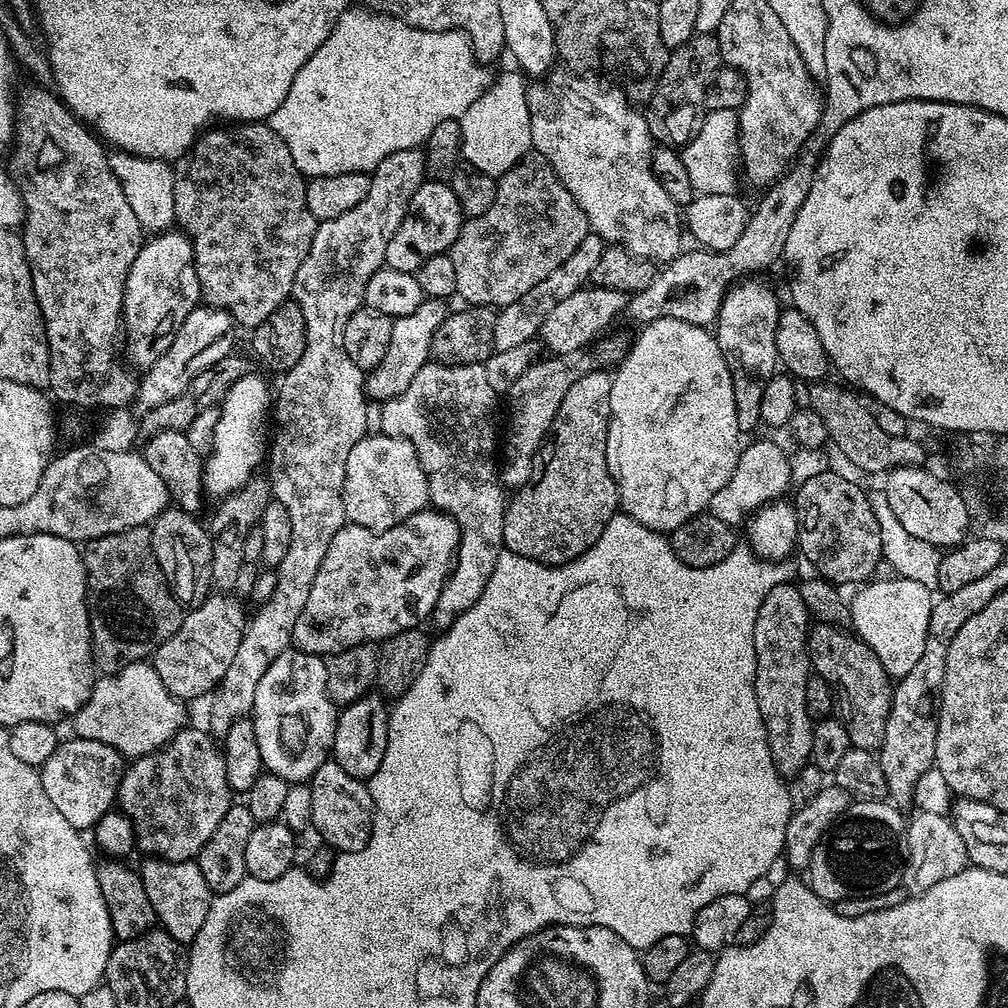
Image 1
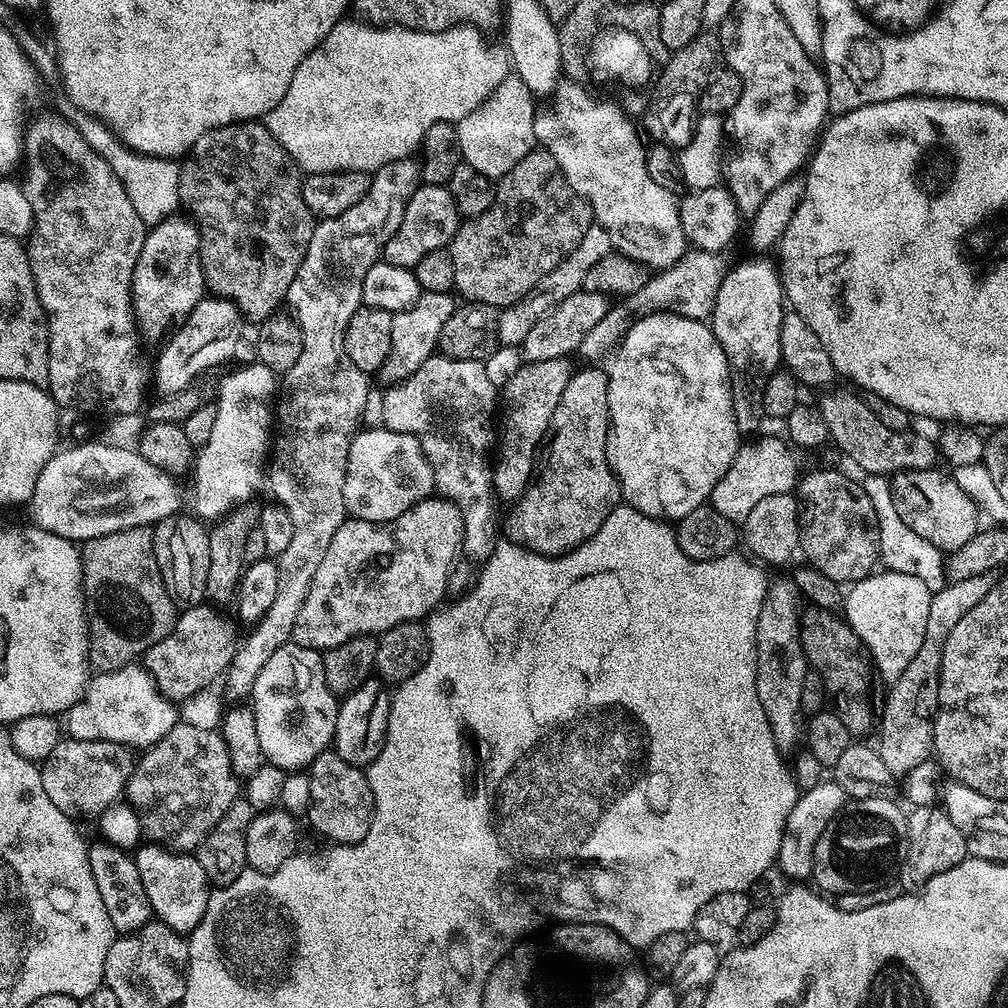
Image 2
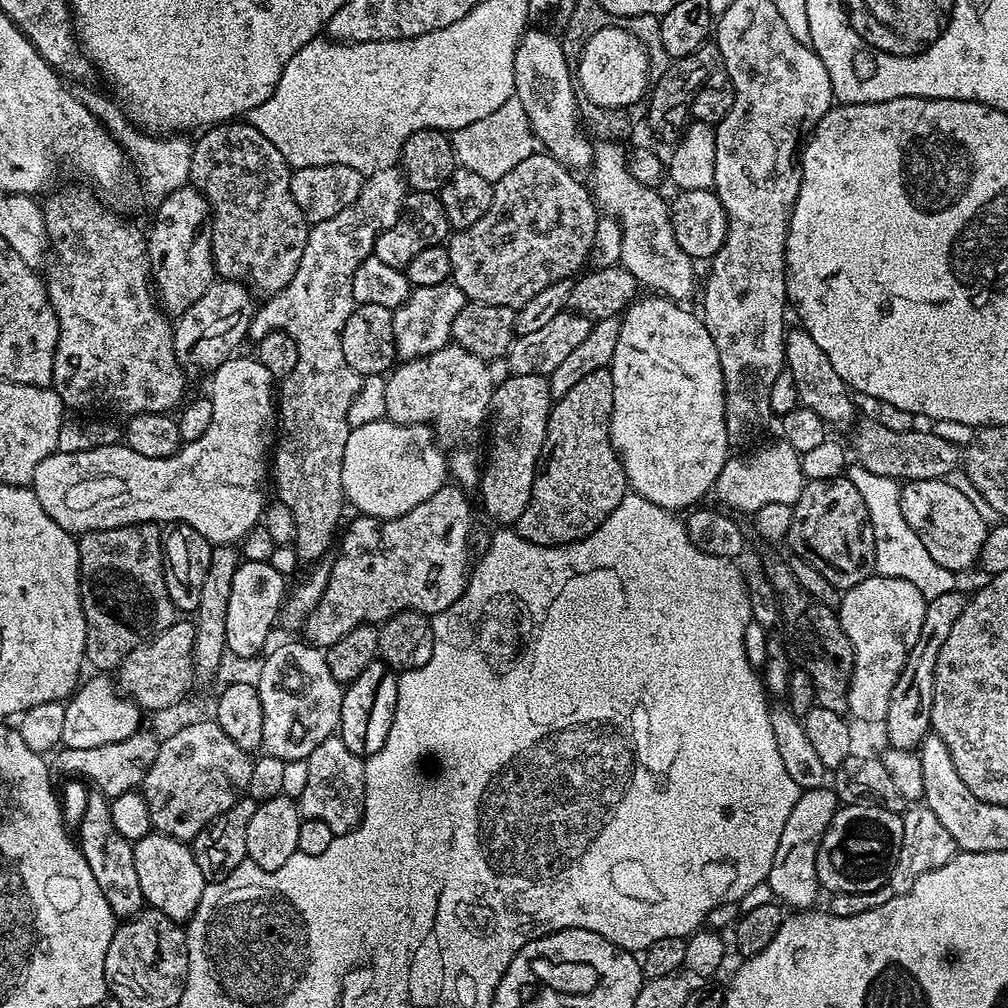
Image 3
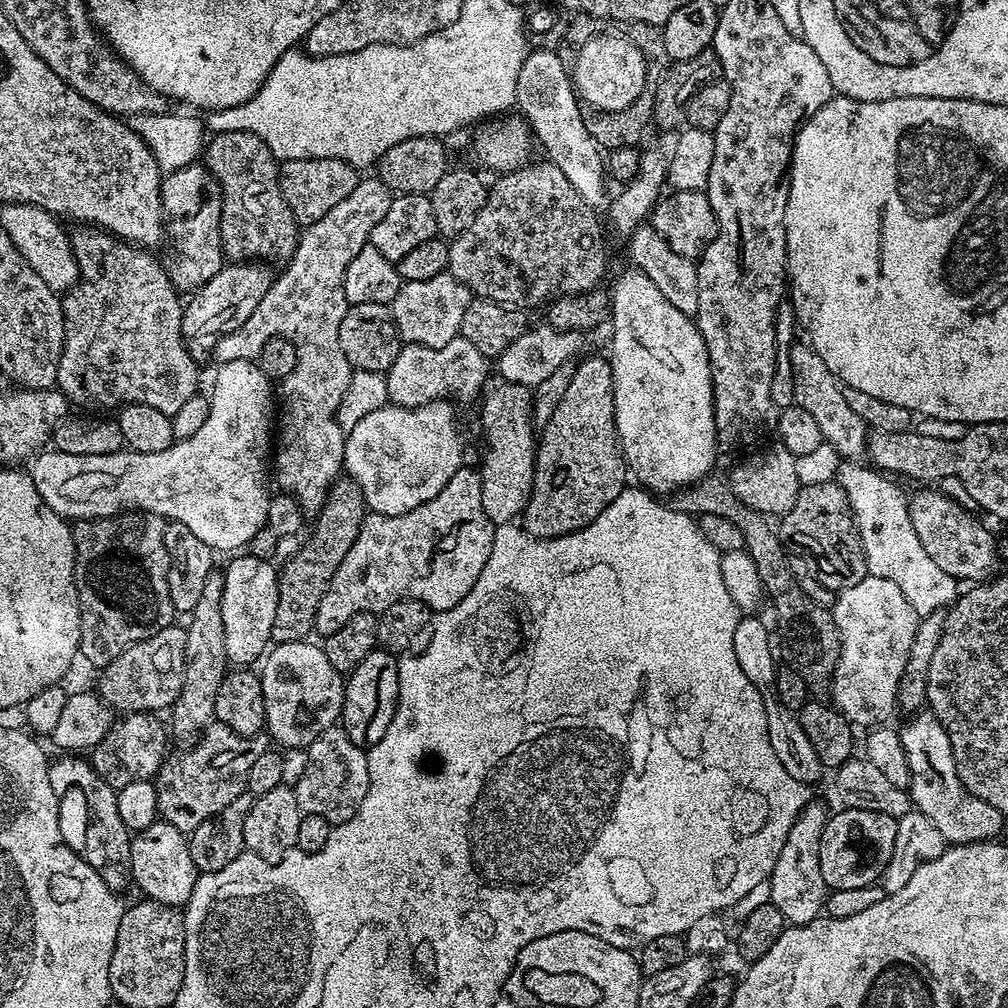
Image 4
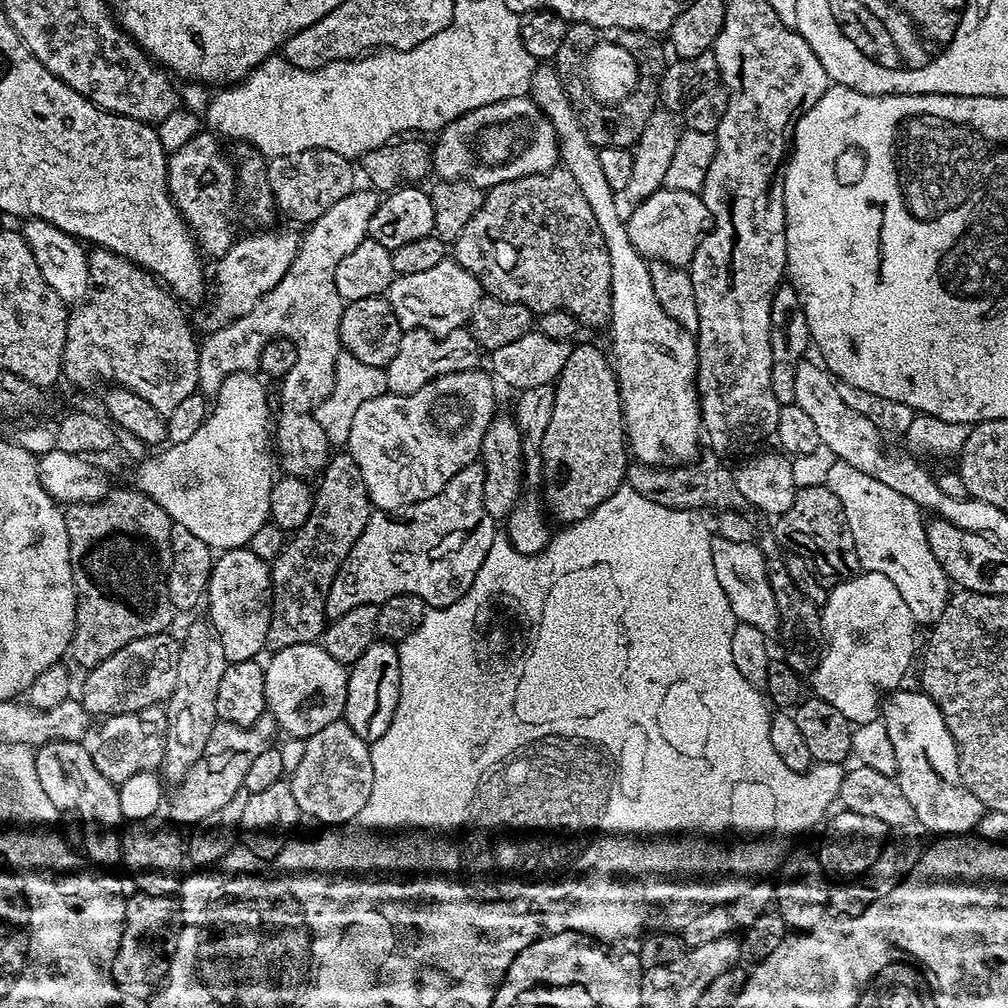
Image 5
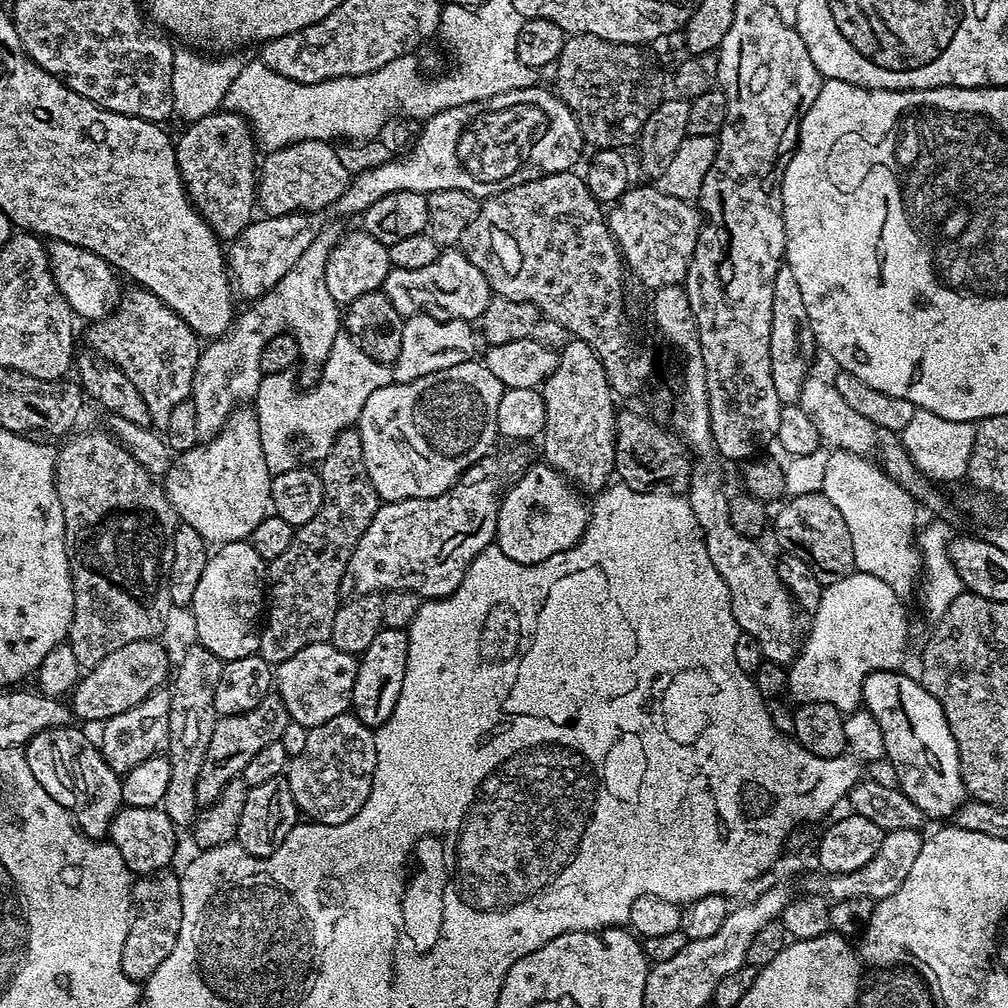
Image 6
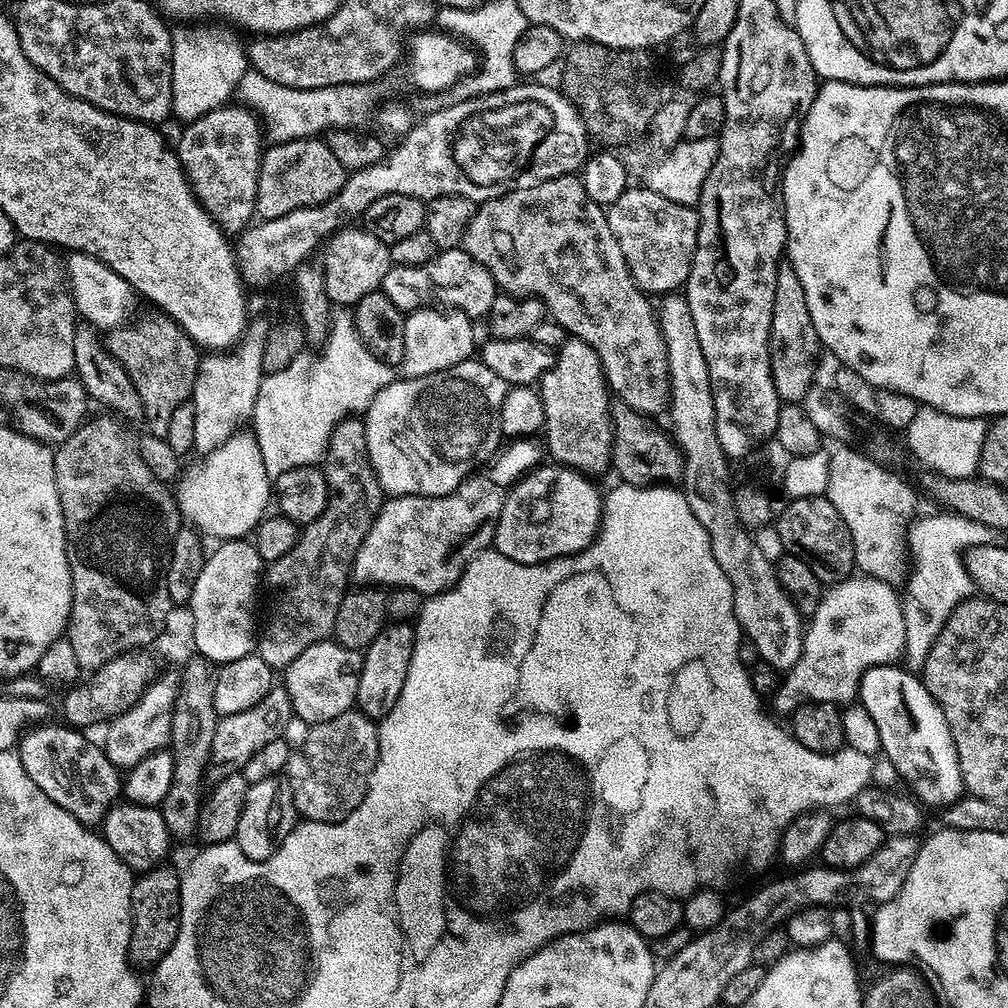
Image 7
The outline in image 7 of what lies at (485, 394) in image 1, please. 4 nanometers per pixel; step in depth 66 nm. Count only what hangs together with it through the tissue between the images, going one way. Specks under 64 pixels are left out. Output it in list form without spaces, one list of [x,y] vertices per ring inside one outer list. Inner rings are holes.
[[[436,306],[420,308],[417,312],[407,313],[404,317],[406,326],[406,354],[402,365],[403,375],[425,376],[450,366],[458,366],[463,360],[473,359],[478,348],[476,332],[472,329],[473,317],[455,310],[441,310]]]

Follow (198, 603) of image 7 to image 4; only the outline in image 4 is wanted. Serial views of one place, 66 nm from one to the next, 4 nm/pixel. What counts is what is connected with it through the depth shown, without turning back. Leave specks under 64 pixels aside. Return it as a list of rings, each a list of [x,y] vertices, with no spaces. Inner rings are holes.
[[[236,554],[222,568],[222,630],[226,630],[226,654],[232,666],[252,666],[269,651],[274,614],[278,610],[278,568],[273,561]]]

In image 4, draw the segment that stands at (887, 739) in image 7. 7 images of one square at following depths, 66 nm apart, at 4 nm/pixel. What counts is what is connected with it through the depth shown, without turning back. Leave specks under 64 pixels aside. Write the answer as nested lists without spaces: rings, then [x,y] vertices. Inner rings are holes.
[[[928,710],[917,711],[913,716],[916,717],[905,728],[901,727],[899,733],[906,762],[909,764],[907,791],[915,811],[926,814],[926,818],[930,818],[930,822],[938,826],[949,845],[995,841],[999,837],[996,835],[999,834],[1000,827],[1006,824],[1005,817],[994,810],[990,802],[982,802],[982,798],[966,790],[966,786],[958,778],[950,738],[938,718]]]

